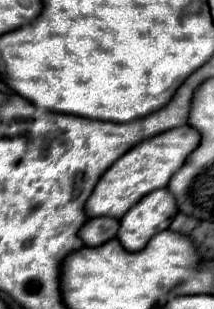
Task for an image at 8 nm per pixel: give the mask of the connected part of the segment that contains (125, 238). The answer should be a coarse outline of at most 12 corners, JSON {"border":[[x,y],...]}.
{"border":[[168,189],[146,195],[120,221],[126,251],[144,249],[178,209]]}

